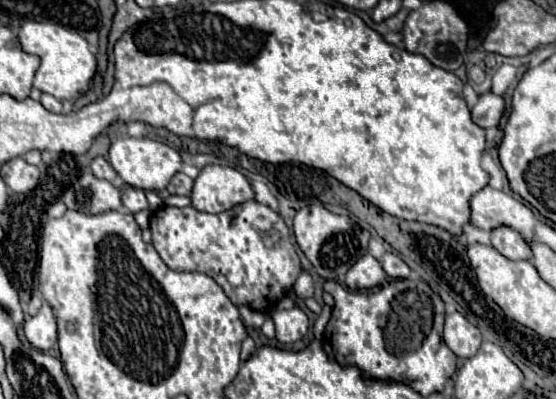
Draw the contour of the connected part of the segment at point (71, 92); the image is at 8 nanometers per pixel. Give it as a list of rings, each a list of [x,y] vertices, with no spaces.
[[[28,21],[20,27],[18,39],[26,53],[40,57],[40,69],[34,77],[34,87],[42,93],[48,93],[60,101],[76,101],[80,95],[86,95],[94,77],[96,77],[96,57],[90,51],[90,45],[76,31],[70,31],[58,23],[38,23]]]

